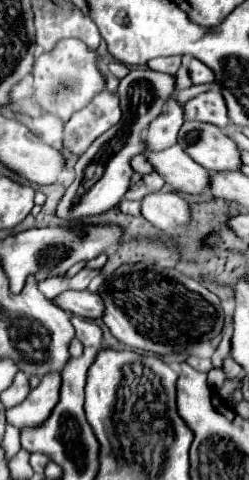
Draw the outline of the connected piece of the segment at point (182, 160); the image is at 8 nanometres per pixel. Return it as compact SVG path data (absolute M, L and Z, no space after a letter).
M145 143L143 149L145 159L153 165L153 171L157 171L167 185L171 185L179 193L189 193L189 195L199 195L203 187L209 185L209 173L183 149L179 149L179 143L163 149L163 151L151 151Z

